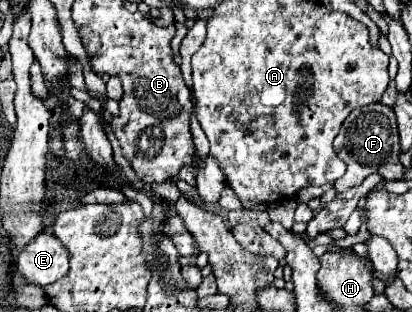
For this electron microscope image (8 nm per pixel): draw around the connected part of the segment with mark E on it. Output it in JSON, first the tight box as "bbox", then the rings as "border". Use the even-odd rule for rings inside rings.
{"bbox":[16,233,70,287],"border":[[[40,233],[22,249],[16,267],[28,283],[46,287],[68,273],[70,253],[58,237]]]}

